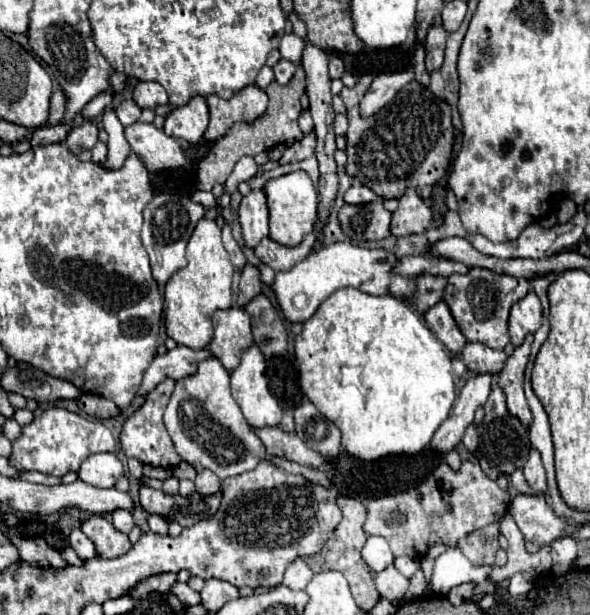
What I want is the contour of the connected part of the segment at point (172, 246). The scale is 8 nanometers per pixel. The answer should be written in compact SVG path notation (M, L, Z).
M162 192L154 196L154 200L144 208L144 226L142 226L142 244L150 256L150 266L152 266L152 276L154 280L164 286L168 278L186 266L186 244L198 224L200 218L204 218L206 210L202 204L196 204L190 200L186 194L170 194Z

